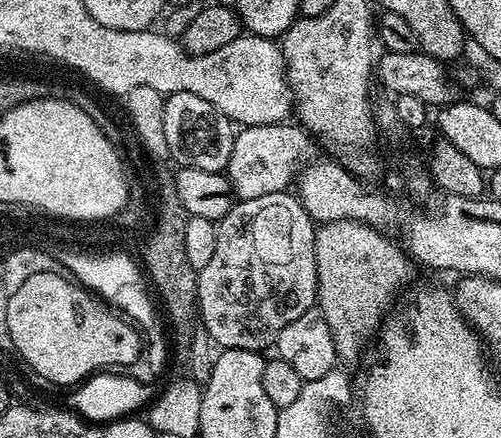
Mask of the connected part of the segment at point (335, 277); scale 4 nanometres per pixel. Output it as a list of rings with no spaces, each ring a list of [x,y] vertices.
[[[340,219],[317,228],[314,237],[318,274],[316,307],[324,321],[328,321],[328,329],[332,329],[336,353],[343,364],[354,363],[361,357],[370,338],[372,343],[400,296],[411,286],[415,264],[386,235],[389,234],[356,219]]]

